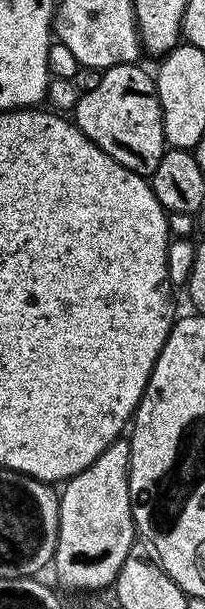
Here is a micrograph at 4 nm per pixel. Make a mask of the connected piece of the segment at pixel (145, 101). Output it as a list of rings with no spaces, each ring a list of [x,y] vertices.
[[[125,62],[119,66],[110,66],[101,71],[98,83],[79,100],[74,106],[72,121],[75,126],[88,136],[112,160],[116,160],[124,168],[143,176],[156,172],[156,164],[160,164],[160,156],[168,148],[164,128],[162,127],[162,109],[158,99],[158,84],[146,70],[141,70],[141,65]]]

